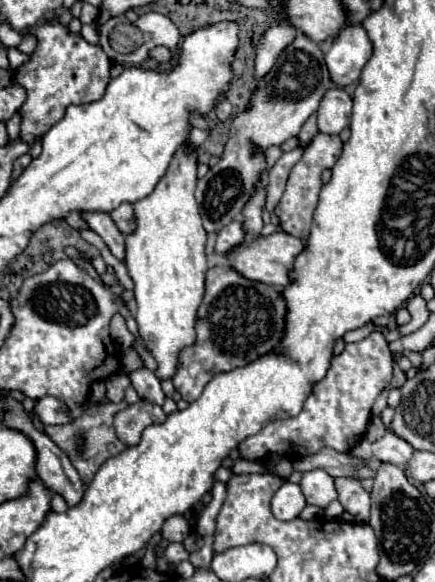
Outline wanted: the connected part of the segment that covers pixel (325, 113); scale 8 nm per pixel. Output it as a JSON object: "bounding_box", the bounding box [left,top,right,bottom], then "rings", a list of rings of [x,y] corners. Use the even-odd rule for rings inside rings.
{"bounding_box":[318,88,352,134],"rings":[[[330,88],[320,100],[318,130],[324,134],[340,134],[342,128],[350,124],[352,98],[344,88]]]}

